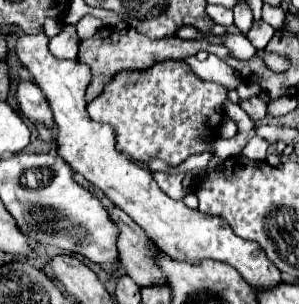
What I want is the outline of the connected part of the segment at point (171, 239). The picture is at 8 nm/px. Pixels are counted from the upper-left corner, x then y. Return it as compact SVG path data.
M44 31L40 33L18 33L16 37L16 55L20 59L20 63L30 71L30 75L34 77L34 83L42 89L48 105L52 107L54 113L54 123L56 123L56 141L58 141L58 155L72 165L74 171L82 173L90 183L98 185L106 197L110 201L114 201L116 207L120 207L124 213L128 213L138 225L142 225L142 229L146 231L146 235L158 245L160 251L164 251L170 257L178 257L178 259L186 259L186 261L200 261L200 259L214 259L214 261L222 261L232 265L250 285L258 287L274 287L282 281L278 267L266 257L264 249L256 243L256 241L246 241L240 239L228 225L226 221L222 221L220 217L212 217L206 213L200 213L198 209L190 209L184 205L184 201L176 201L170 199L162 189L158 189L158 183L152 179L152 173L138 165L136 161L120 155L114 149L114 129L110 129L110 125L102 125L96 123L88 117L86 113L86 99L84 99L84 91L86 85L90 83L92 75L90 75L90 67L86 63L70 63L70 61L60 61L56 59L50 51L48 51L48 37Z

